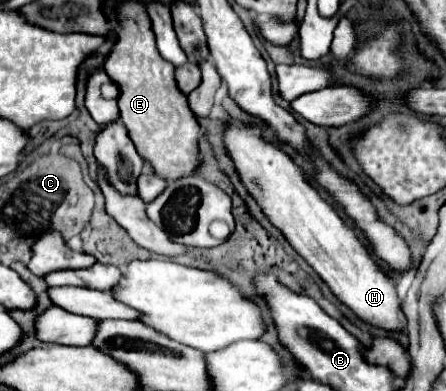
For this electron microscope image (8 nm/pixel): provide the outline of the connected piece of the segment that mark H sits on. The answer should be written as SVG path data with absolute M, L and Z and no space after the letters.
M231 123L223 133L223 145L241 183L271 225L285 235L291 247L327 283L331 293L361 321L385 331L405 331L405 321L401 319L403 307L395 283L377 265L371 245L361 241L357 229L319 195L319 191L305 179L303 169L279 145L267 143L259 125Z

